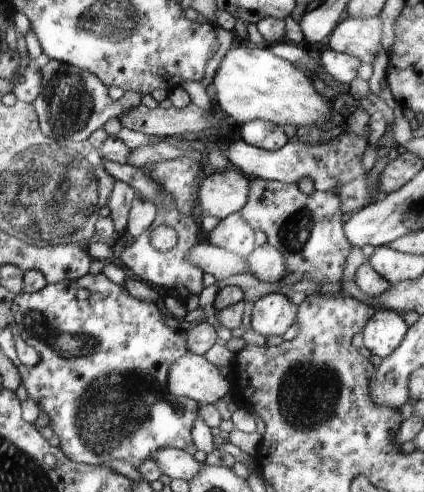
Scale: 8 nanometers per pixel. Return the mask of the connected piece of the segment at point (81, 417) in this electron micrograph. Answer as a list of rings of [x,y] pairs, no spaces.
[[[89,272],[76,281],[50,283],[33,293],[23,290],[22,294],[17,297],[13,311],[17,316],[18,329],[22,333],[22,338],[39,354],[39,362],[35,365],[20,366],[22,386],[26,388],[27,398],[38,405],[42,414],[48,416],[48,426],[53,430],[53,434],[56,434],[60,439],[59,447],[70,461],[106,467],[109,460],[124,460],[124,462],[130,462],[134,468],[138,468],[145,460],[152,459],[152,455],[160,449],[180,449],[193,455],[196,454],[198,448],[194,444],[192,430],[193,424],[197,420],[199,402],[188,397],[174,396],[169,392],[168,387],[170,367],[173,366],[177,358],[188,354],[188,341],[185,332],[178,329],[170,330],[162,322],[163,314],[160,314],[156,303],[135,298],[124,285],[112,282],[102,272],[97,275]]]

